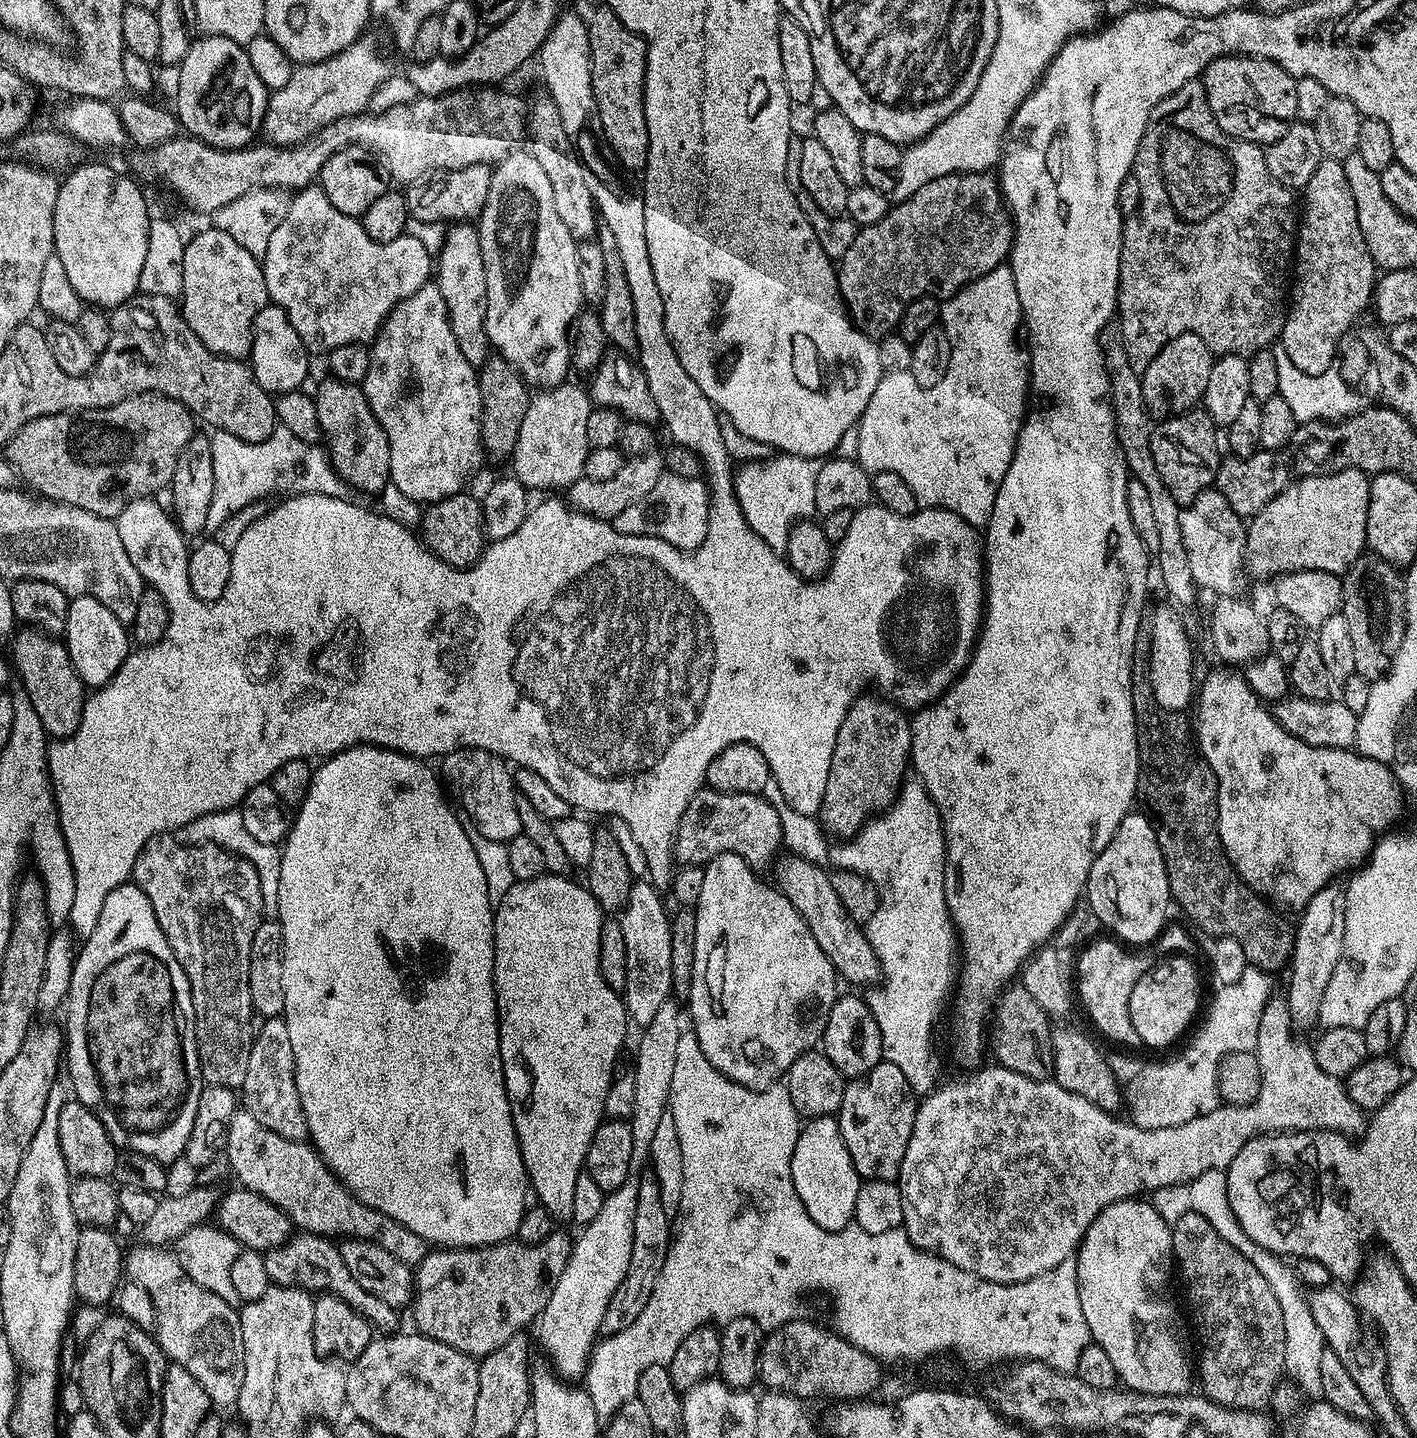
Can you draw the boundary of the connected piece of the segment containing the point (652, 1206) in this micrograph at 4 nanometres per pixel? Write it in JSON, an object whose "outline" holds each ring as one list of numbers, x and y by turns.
{"outline":[[651,1166,639,1169,638,1183,634,1190,638,1194,638,1210,634,1214,634,1242,630,1254,630,1270,626,1270,622,1286,618,1286,614,1298,610,1298,610,1306,606,1306,606,1318,602,1329,604,1336,613,1336,616,1332,626,1330,626,1326,634,1322,650,1290,654,1290,658,1270,662,1270,662,1262,666,1258,668,1244,672,1240,670,1216,662,1206,662,1198,658,1194,658,1182,654,1178]]}

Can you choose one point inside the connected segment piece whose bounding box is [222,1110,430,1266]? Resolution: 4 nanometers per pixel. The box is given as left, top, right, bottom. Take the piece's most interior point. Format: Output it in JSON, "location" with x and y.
{"location":[288,1172]}

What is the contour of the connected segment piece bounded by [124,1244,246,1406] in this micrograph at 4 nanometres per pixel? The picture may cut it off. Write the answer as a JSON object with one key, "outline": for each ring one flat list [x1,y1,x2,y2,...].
{"outline":[[144,1244,141,1248,127,1249,124,1276,150,1294,156,1315,154,1335,165,1357,190,1370,213,1405,235,1405,242,1390,242,1378,246,1378,239,1311,188,1277,175,1252,168,1248]]}

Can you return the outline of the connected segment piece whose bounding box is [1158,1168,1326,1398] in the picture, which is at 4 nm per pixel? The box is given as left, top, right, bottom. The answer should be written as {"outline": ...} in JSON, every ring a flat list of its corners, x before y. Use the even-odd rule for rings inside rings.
{"outline":[[1215,1168,1206,1170,1206,1174,1198,1174,1189,1184,1176,1184,1176,1192,1168,1188,1160,1189,1158,1193,1158,1207,1160,1215,1169,1221,1172,1216,1180,1216,1186,1211,1196,1211,1198,1214,1204,1213,1204,1208,1208,1208,1208,1220,1213,1224,1214,1230,1218,1232,1228,1242,1232,1240,1230,1246,1240,1244,1240,1249,1244,1248,1241,1254,1248,1252,1245,1258,1258,1268,1260,1274,1270,1284,1270,1289,1274,1290,1274,1295,1278,1298,1279,1309,1282,1310,1283,1329,1285,1330,1285,1362,1284,1372,1287,1379,1295,1384,1301,1393,1304,1392,1308,1398,1319,1397,1322,1393,1322,1377,1319,1364,1322,1362,1322,1354,1326,1350,1322,1330,1314,1322,1314,1316,1310,1312,1308,1297,1299,1277,1293,1271,1293,1265,1286,1262,1285,1257,1276,1256,1273,1252,1267,1252,1262,1246,1258,1246,1248,1236,1245,1236,1242,1226,1234,1218,1230,1210,1228,1201,1228,1191,1226,1182,1228,1181,1227,1171]]}

